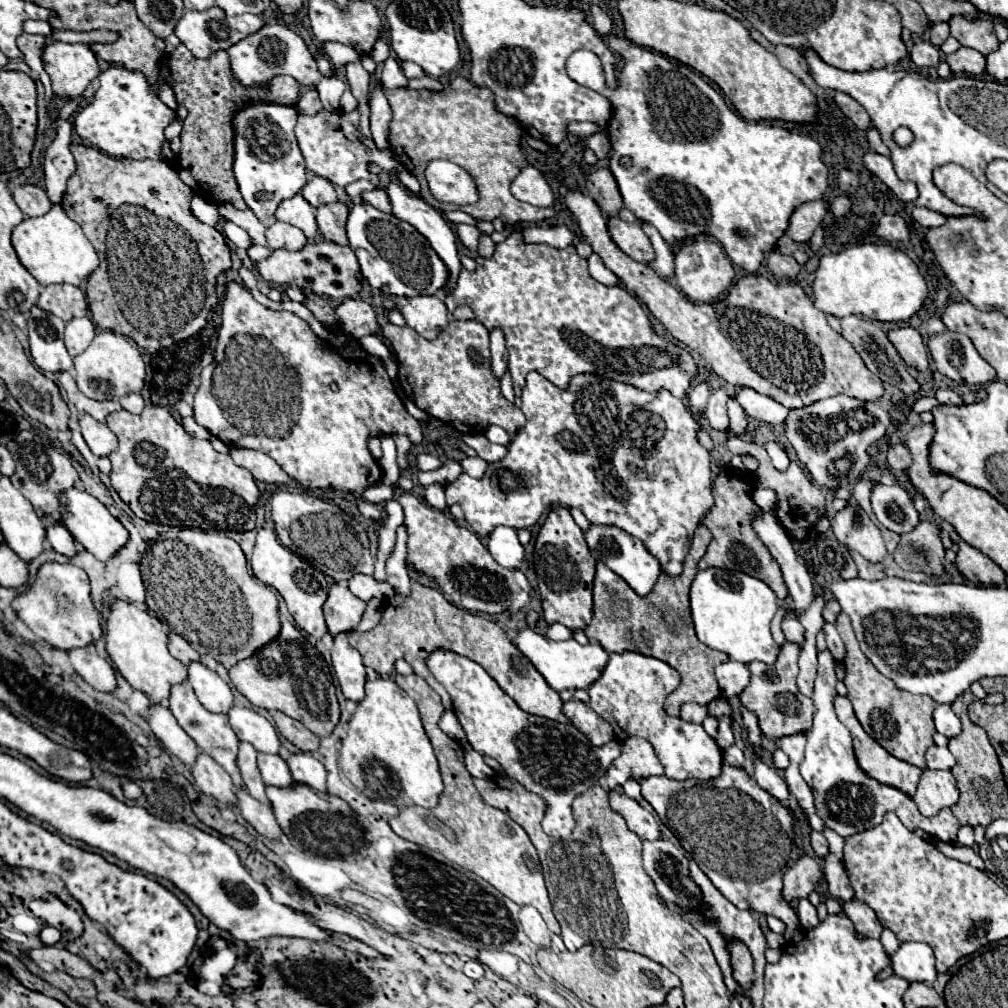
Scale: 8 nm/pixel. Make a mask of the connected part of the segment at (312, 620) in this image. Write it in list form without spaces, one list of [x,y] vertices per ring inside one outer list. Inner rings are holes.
[[[261,528],[257,532],[257,542],[255,542],[255,548],[253,548],[253,558],[251,558],[251,568],[253,568],[253,574],[261,582],[265,582],[267,586],[273,586],[281,594],[281,598],[285,600],[287,610],[293,616],[297,628],[305,630],[313,638],[323,638],[325,636],[327,626],[325,626],[321,608],[327,600],[327,590],[333,582],[331,578],[327,578],[323,572],[319,572],[311,564],[307,564],[307,560],[299,558],[289,548],[285,548],[277,540],[277,536],[271,528]]]

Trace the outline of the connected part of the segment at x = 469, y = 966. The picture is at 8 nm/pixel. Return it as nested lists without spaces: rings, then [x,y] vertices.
[[[467,960],[465,966],[463,966],[463,972],[465,972],[469,978],[481,978],[481,976],[483,976],[483,964],[477,962],[477,960]]]

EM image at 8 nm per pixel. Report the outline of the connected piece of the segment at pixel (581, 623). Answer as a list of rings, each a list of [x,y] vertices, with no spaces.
[[[555,508],[547,514],[535,538],[535,572],[547,624],[561,622],[571,630],[585,630],[593,616],[591,586],[595,576],[595,560],[589,554],[583,530],[575,524],[567,508]]]

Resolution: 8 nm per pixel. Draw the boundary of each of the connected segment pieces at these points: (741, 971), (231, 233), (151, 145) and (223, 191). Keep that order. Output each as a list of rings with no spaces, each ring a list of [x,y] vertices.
[[[729,940],[725,950],[731,956],[735,982],[741,986],[741,990],[749,990],[751,984],[753,984],[753,958],[751,958],[751,952],[739,940]]]
[[[227,222],[227,224],[225,224],[223,234],[225,234],[225,238],[227,238],[233,246],[237,246],[237,248],[249,248],[249,246],[251,246],[249,234],[247,234],[243,228],[239,228],[237,224],[233,224],[233,222]]]
[[[109,66],[99,74],[99,88],[93,102],[89,102],[75,116],[75,132],[85,144],[95,146],[115,158],[163,160],[163,130],[173,118],[175,112],[161,102],[141,72],[127,72],[125,68]]]
[[[183,44],[169,56],[169,70],[177,104],[187,108],[187,118],[181,130],[181,154],[177,158],[179,178],[205,200],[217,204],[229,202],[239,210],[247,210],[247,204],[243,202],[233,176],[233,118],[247,104],[267,102],[295,106],[299,100],[299,84],[291,80],[291,76],[275,76],[275,80],[271,80],[271,90],[267,92],[261,88],[239,88],[239,84],[231,80],[231,66],[225,50],[213,52],[209,58],[199,60],[191,56],[191,52],[183,48]]]

